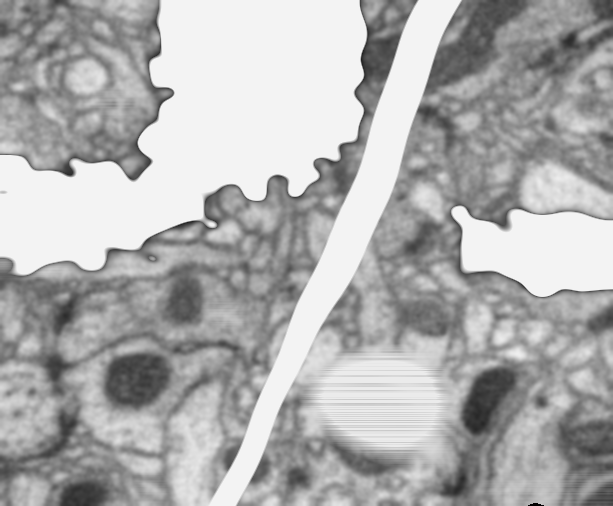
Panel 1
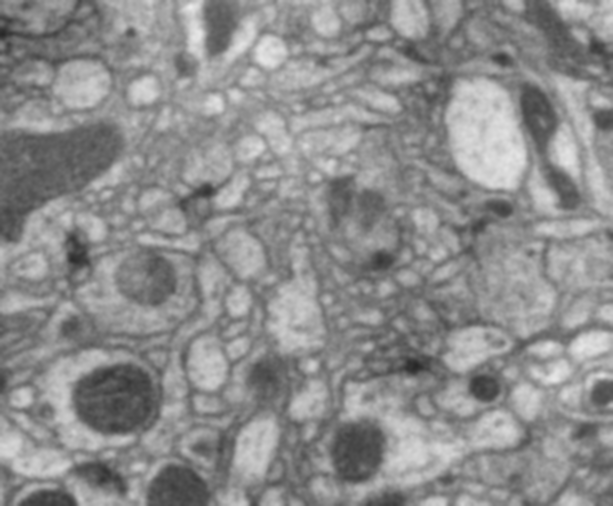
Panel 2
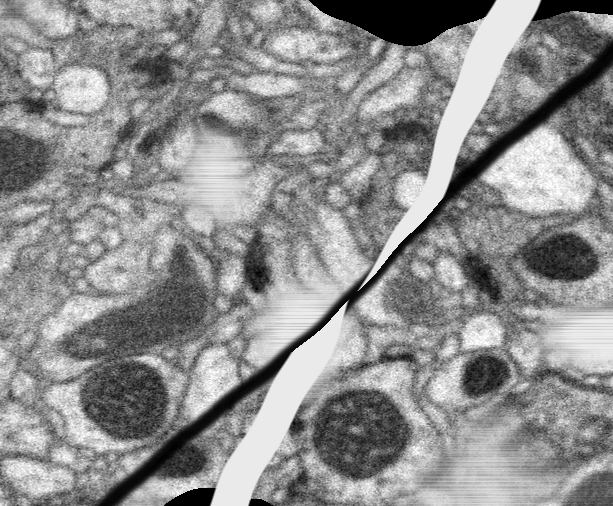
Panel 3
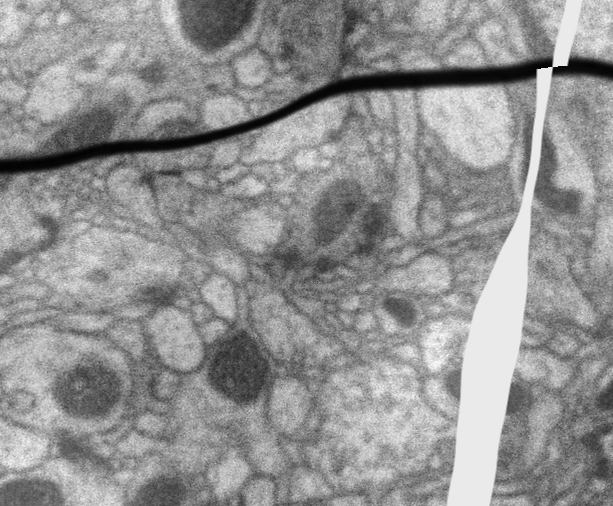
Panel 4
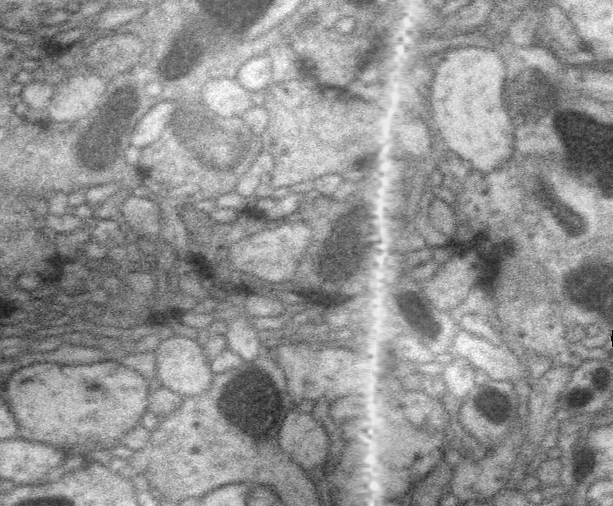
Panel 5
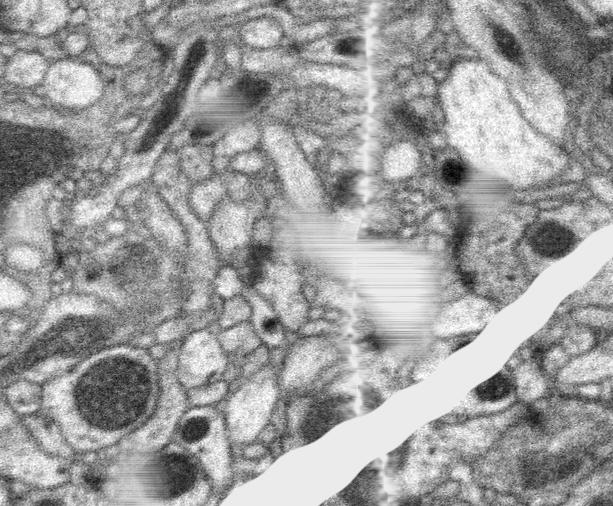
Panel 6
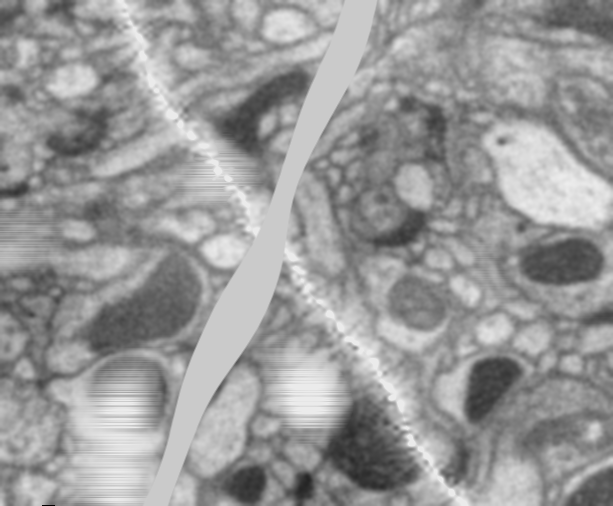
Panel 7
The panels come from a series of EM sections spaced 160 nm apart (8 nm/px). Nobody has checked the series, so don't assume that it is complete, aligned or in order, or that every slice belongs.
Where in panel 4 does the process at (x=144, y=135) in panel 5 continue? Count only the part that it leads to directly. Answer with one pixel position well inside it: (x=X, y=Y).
(x=159, y=114)

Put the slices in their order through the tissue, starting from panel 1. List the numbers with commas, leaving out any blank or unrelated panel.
1, 7, 3, 6, 2, 4, 5

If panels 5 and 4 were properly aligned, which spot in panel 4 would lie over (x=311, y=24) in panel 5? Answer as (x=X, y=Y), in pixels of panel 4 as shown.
(x=299, y=28)

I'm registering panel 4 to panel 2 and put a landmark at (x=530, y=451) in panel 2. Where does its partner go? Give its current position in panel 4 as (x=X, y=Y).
(x=548, y=452)

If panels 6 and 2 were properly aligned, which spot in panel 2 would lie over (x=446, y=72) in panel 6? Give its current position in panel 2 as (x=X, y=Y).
(x=457, y=97)

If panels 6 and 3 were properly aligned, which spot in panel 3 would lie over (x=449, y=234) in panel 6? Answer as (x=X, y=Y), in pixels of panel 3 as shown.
(x=457, y=245)

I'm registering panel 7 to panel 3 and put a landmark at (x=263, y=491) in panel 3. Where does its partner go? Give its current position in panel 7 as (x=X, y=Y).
(x=274, y=505)

